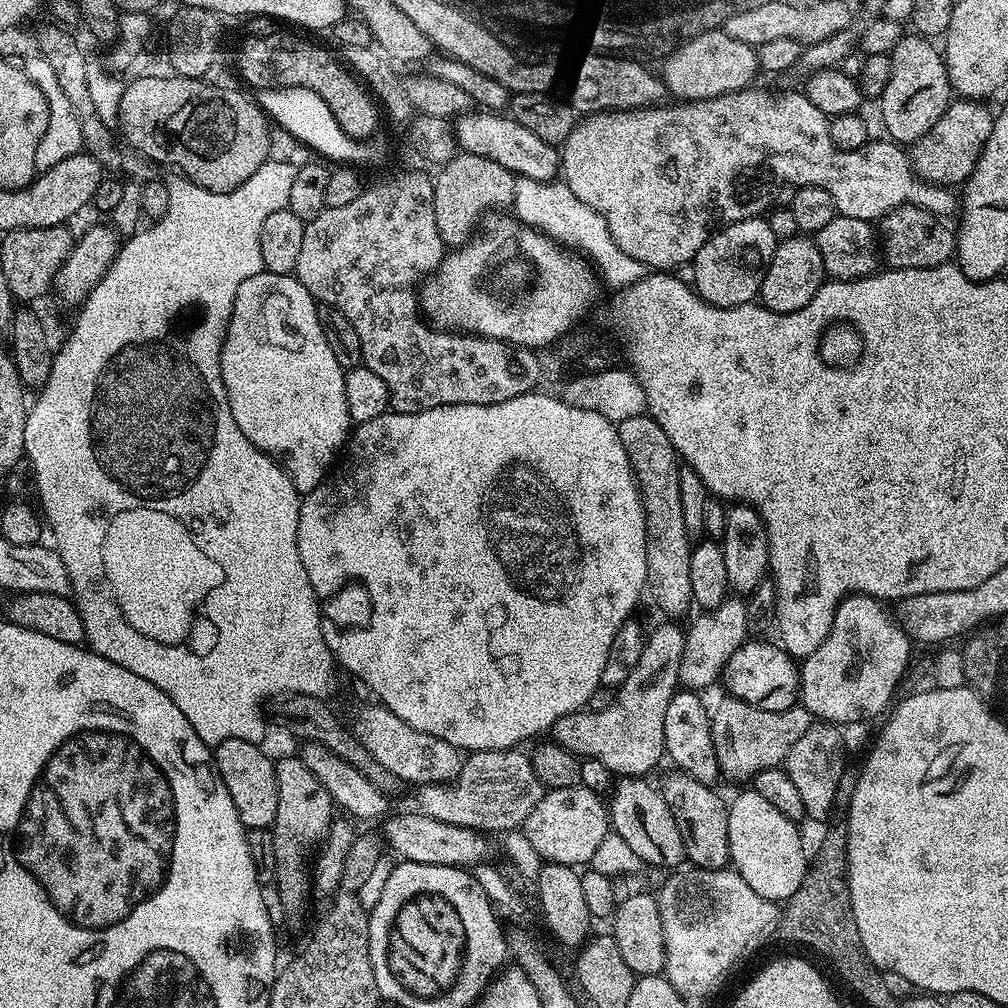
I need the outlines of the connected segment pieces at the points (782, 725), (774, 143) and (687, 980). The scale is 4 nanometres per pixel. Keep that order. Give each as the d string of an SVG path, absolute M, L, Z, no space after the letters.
M727 698L717 708L711 709L714 754L718 754L721 777L727 780L755 781L757 775L771 768L779 768L790 754L790 746L806 734L814 717L797 706L781 712L762 710L759 704L747 704L744 700Z
M749 86L737 92L722 94L718 98L710 98L709 100L671 102L672 104L665 103L663 106L629 108L627 112L594 112L585 115L563 142L560 152L562 182L568 187L570 194L574 194L574 198L582 198L582 202L586 202L586 206L590 206L590 210L594 210L598 214L602 214L602 218L606 218L606 226L610 230L618 250L630 254L630 258L642 262L645 269L648 270L680 270L676 268L682 267L683 264L684 267L691 265L692 260L698 254L698 250L702 250L702 246L713 232L723 225L733 224L739 220L748 220L751 216L767 213L775 205L776 192L784 185L792 185L797 189L806 186L822 186L822 190L826 190L826 194L830 194L830 198L834 198L839 215L869 222L879 221L880 217L885 216L890 210L907 203L917 204L918 207L930 210L934 215L941 218L948 218L952 211L954 211L953 213L957 211L957 197L955 200L948 193L951 191L947 187L929 184L919 179L912 170L909 153L901 145L888 138L883 138L884 140L873 139L871 142L863 144L858 150L844 152L841 148L836 148L830 138L829 117L824 116L822 110L818 110L818 106L814 106L814 102L810 102L803 91L767 92L764 88L756 87Z
M689 867L689 872L685 870L676 870L671 873L672 876L664 885L661 886L660 892L656 896L656 901L660 907L662 914L662 934L664 935L664 971L663 975L668 977L670 986L674 986L674 990L678 990L678 994L685 998L693 998L692 996L708 996L724 979L728 976L728 971L743 958L747 952L752 952L771 932L777 927L778 921L782 915L782 908L777 901L762 898L762 894L754 894L754 890L750 890L750 886L746 886L746 882L731 867L727 868L698 868Z

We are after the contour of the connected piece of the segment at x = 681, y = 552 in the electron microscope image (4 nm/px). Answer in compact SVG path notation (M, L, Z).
M650 415L626 418L616 424L618 434L622 438L622 446L626 450L626 458L630 458L632 476L636 480L636 489L640 491L640 501L644 507L646 518L646 574L648 575L647 591L652 592L652 600L665 612L665 617L684 616L688 608L693 607L690 590L690 554L694 547L686 530L686 521L682 518L682 490L678 490L681 461L678 459L670 438L666 438L666 430L658 426L658 422Z

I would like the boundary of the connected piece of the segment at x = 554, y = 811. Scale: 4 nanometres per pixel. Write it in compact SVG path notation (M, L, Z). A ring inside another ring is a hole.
M583 786L545 791L522 825L527 847L550 864L591 865L602 838L606 838L610 830L610 808L600 800L603 800L601 793Z

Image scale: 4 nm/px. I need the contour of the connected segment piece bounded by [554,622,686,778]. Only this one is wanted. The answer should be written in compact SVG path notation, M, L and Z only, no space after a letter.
M664 622L661 628L651 629L638 666L630 670L626 682L616 689L616 697L606 710L581 710L558 718L554 725L555 743L575 756L597 760L620 778L644 778L661 759L665 759L666 706L678 691L680 662L684 653L685 629Z

